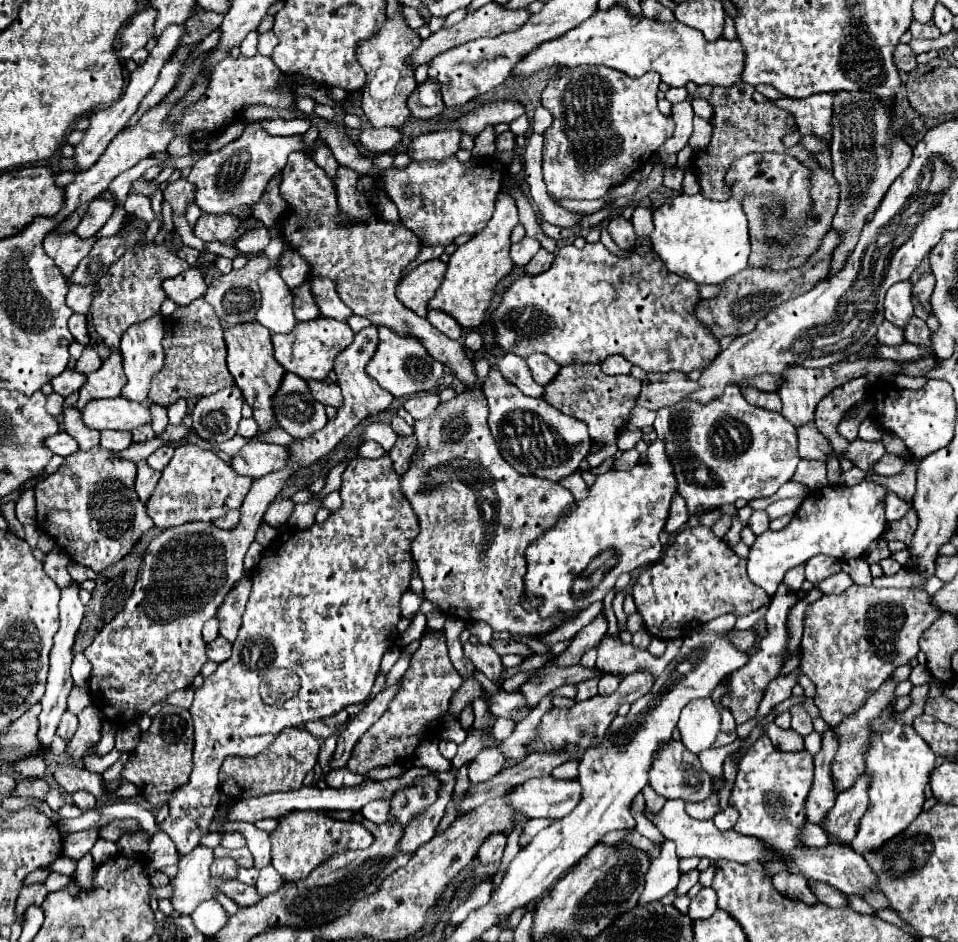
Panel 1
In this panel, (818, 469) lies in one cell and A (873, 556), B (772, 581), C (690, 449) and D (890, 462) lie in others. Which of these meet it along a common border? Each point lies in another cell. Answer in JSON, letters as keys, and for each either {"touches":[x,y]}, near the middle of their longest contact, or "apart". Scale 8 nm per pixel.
{"A":"apart","B":{"touches":[819,487]},"C":{"touches":[795,469]},"D":"apart"}

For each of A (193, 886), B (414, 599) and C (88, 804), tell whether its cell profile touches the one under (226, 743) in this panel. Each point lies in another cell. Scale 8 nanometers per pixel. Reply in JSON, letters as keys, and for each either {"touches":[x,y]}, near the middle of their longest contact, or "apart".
{"A":{"touches":[190,850]},"B":{"touches":[400,602]},"C":"apart"}

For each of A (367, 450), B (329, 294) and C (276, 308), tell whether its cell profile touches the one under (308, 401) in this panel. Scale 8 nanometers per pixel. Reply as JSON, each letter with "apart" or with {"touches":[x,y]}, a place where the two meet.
{"A":"apart","B":"apart","C":"apart"}

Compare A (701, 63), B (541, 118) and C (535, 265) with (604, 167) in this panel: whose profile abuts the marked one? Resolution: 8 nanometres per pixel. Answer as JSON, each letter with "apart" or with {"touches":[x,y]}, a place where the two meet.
{"A":{"touches":[614,69]},"B":{"touches":[551,116]},"C":"apart"}

